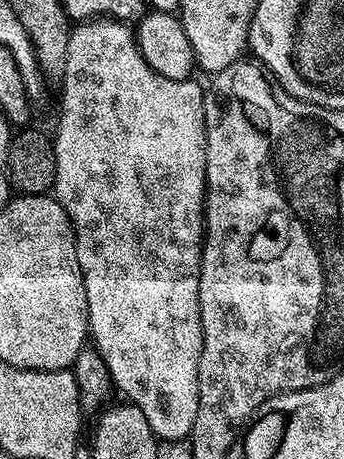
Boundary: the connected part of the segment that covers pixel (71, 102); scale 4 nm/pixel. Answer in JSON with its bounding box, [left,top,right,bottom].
[52,19,205,441]

